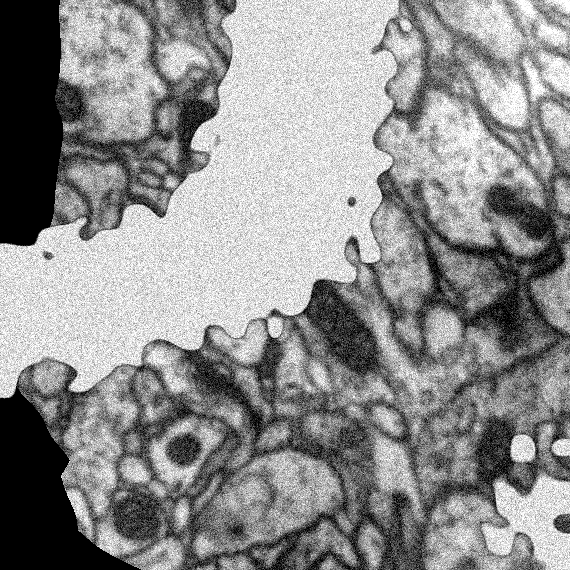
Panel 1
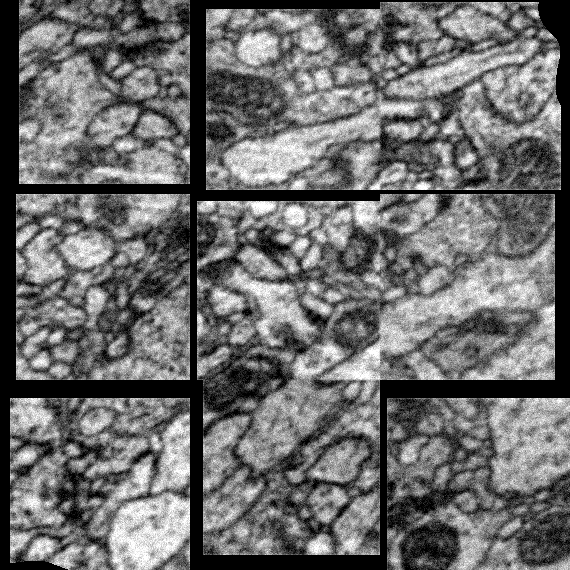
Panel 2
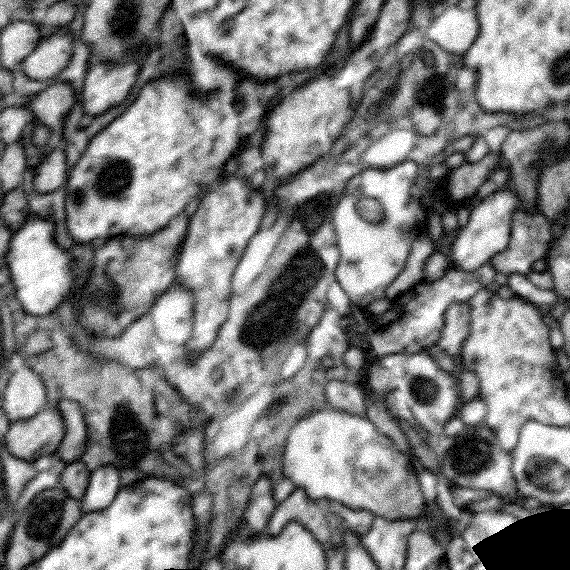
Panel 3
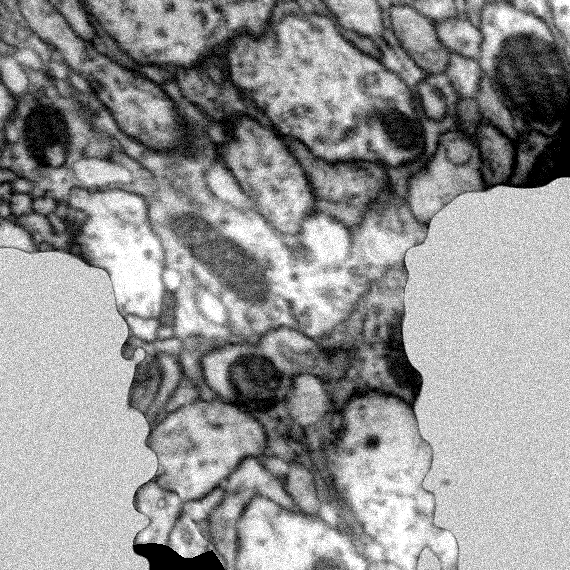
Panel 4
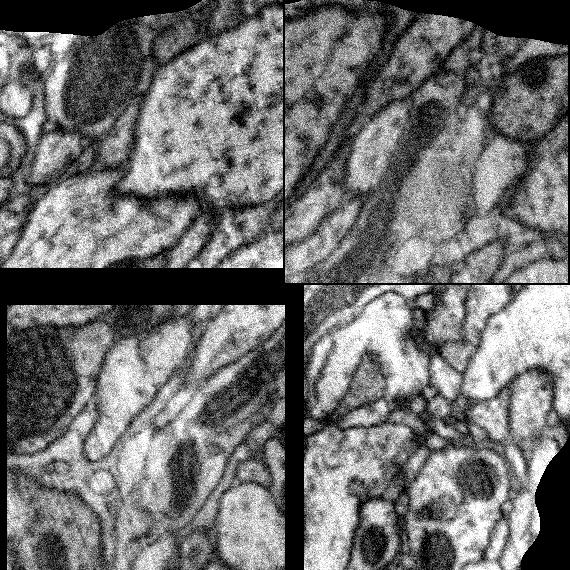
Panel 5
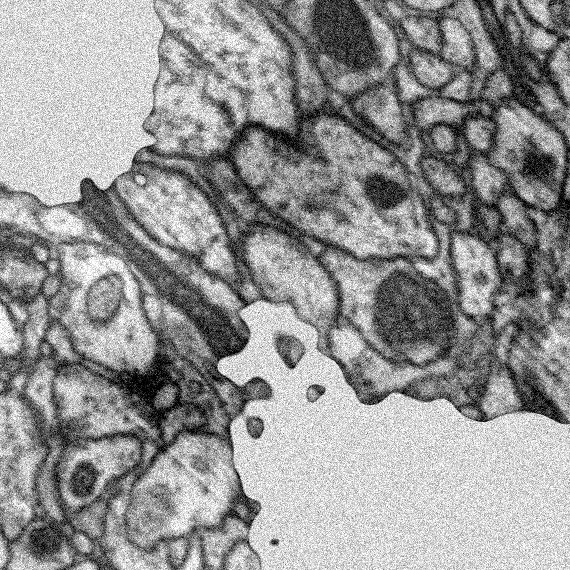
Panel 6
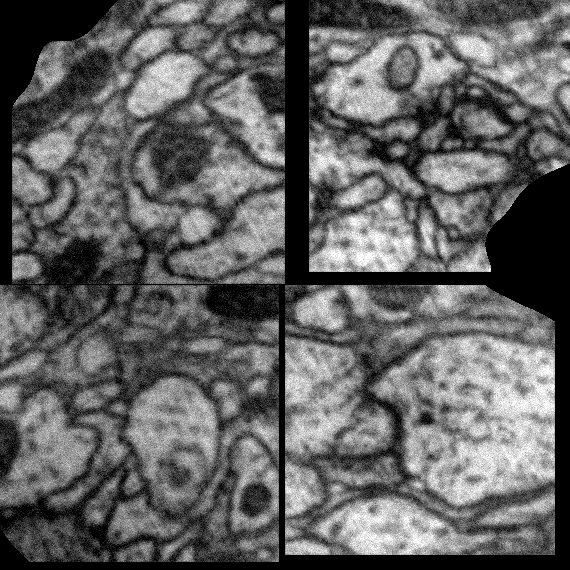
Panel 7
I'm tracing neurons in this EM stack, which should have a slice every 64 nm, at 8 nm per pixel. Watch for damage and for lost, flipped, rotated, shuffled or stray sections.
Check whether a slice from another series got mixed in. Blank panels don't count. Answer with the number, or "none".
2

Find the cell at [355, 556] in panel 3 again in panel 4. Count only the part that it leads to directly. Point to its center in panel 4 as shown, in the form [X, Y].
[187, 540]

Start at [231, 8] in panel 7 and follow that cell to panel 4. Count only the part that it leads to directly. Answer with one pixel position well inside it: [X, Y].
[464, 74]

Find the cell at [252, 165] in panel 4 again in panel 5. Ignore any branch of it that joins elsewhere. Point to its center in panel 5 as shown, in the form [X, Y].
[132, 371]

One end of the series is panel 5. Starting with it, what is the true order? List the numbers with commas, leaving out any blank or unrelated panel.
5, 6, 7, 3, 1, 4

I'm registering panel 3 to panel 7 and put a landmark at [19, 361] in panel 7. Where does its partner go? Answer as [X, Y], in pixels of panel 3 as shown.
[193, 539]

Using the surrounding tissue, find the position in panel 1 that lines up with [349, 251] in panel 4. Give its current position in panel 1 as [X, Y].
[457, 329]

